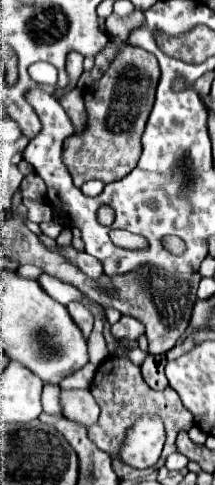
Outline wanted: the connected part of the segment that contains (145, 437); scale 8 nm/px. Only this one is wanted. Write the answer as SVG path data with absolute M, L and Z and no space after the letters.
M144 415L128 431L127 444L123 445L122 448L132 449L135 465L143 457L143 466L135 466L135 468L146 469L153 467L160 458L164 437L166 435L164 435L162 421L154 415Z

